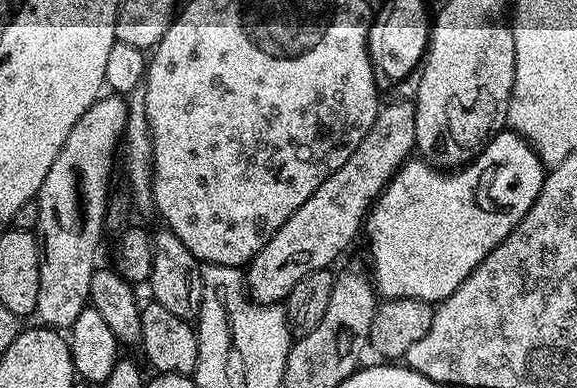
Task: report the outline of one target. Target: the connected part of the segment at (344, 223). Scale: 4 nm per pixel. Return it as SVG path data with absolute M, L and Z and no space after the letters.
M386 104L386 108L384 105L378 111L371 130L367 130L367 138L355 146L355 154L351 154L351 158L347 158L347 162L343 162L343 166L339 166L339 170L335 170L335 174L331 174L331 178L327 178L327 182L323 182L323 186L319 186L319 190L315 190L315 194L311 194L311 198L307 198L307 202L303 202L303 206L299 206L299 210L295 210L295 214L291 214L291 218L279 226L279 230L275 230L271 242L267 242L267 246L263 246L263 250L259 250L259 254L249 261L243 272L245 286L250 297L258 304L281 304L291 294L299 278L311 274L311 270L329 268L332 260L359 236L370 208L381 197L382 190L391 182L393 175L414 155L417 143L413 104Z

